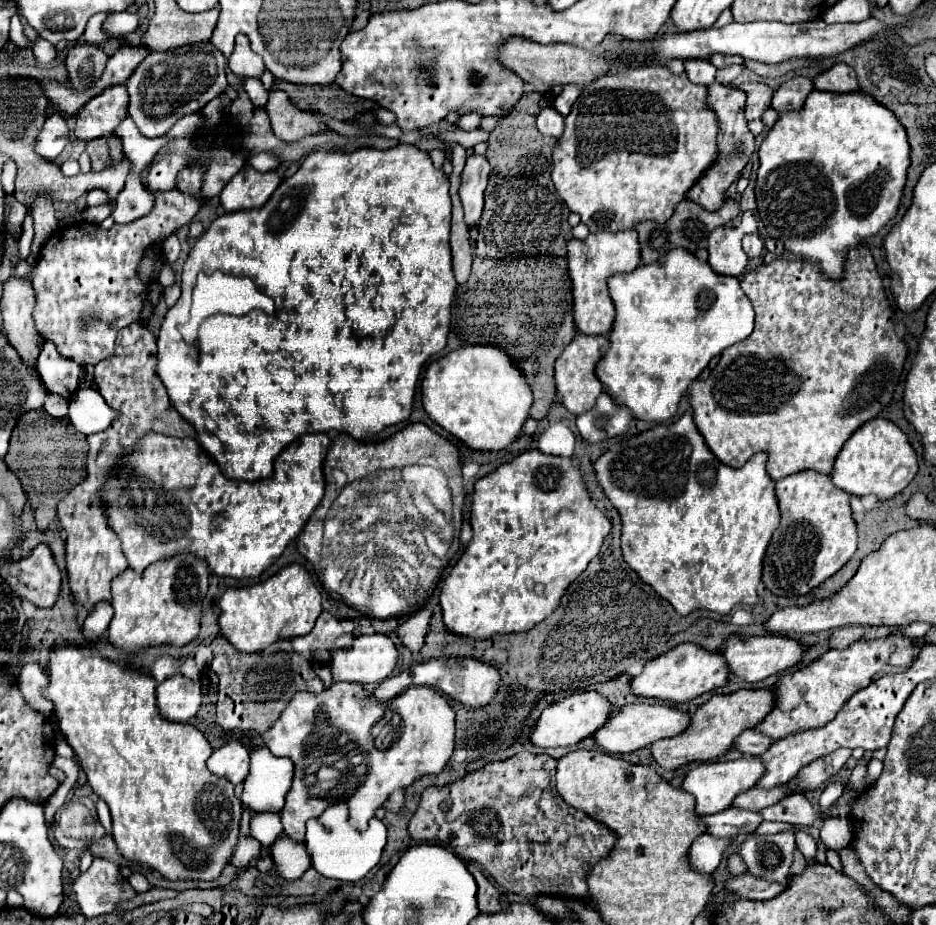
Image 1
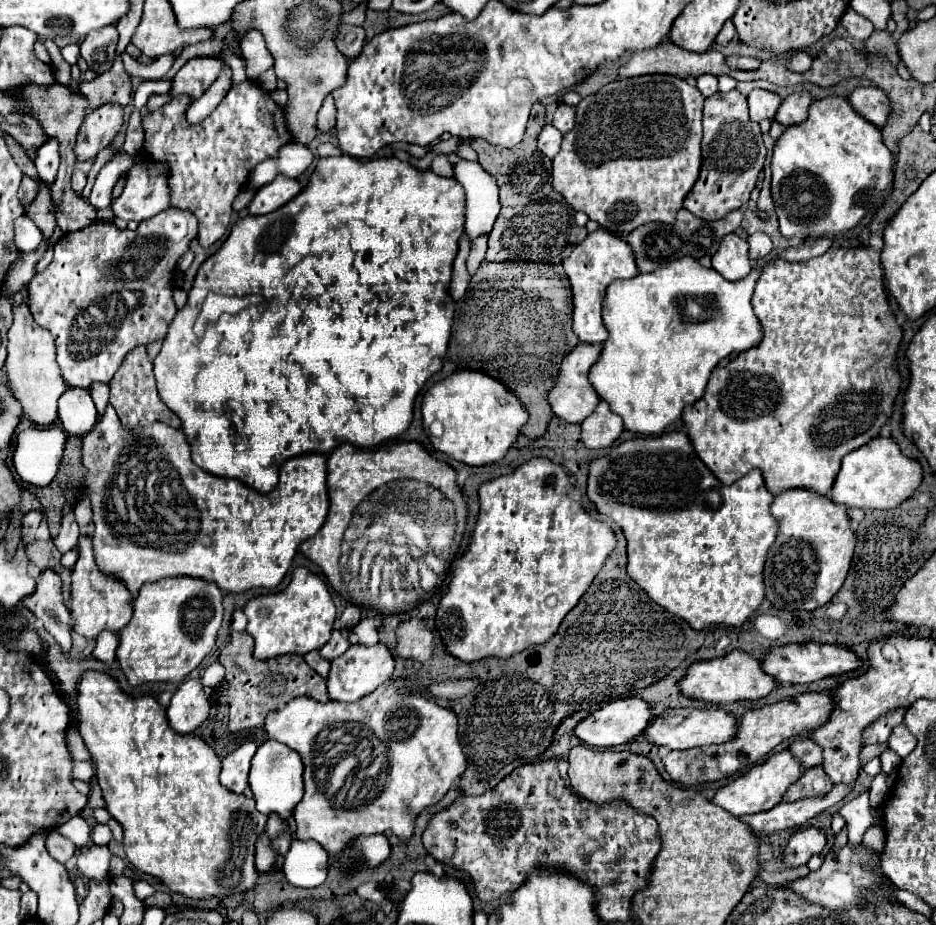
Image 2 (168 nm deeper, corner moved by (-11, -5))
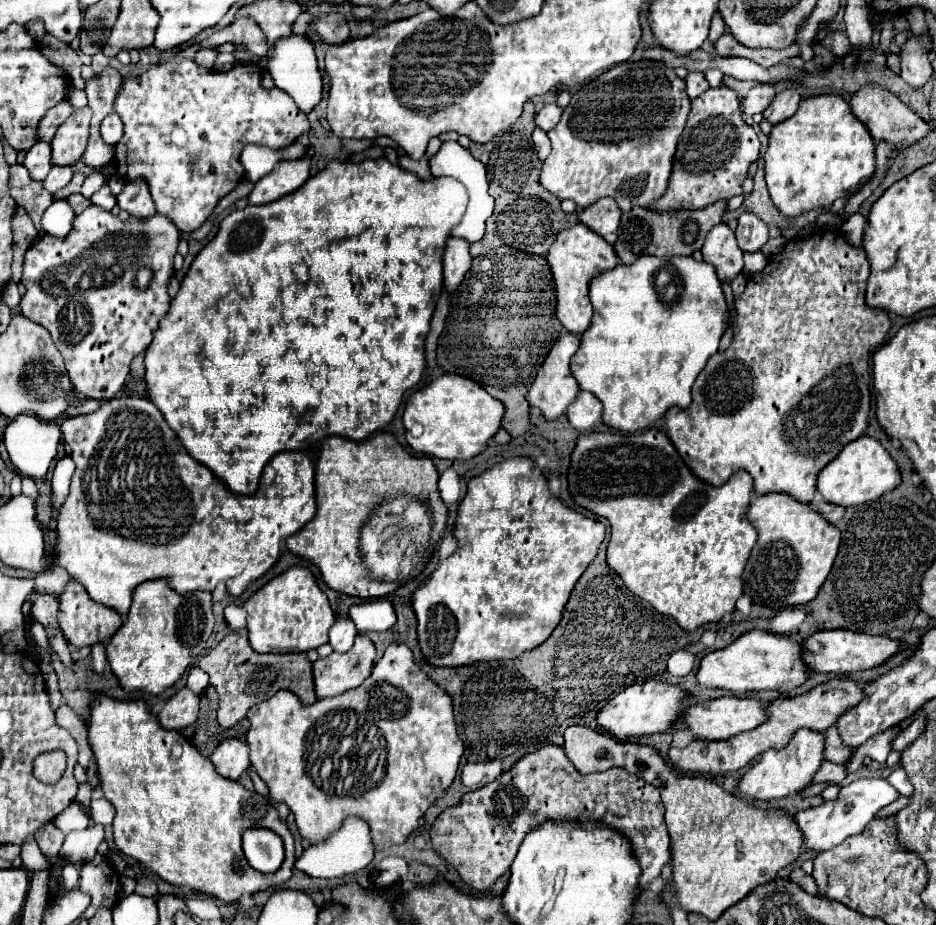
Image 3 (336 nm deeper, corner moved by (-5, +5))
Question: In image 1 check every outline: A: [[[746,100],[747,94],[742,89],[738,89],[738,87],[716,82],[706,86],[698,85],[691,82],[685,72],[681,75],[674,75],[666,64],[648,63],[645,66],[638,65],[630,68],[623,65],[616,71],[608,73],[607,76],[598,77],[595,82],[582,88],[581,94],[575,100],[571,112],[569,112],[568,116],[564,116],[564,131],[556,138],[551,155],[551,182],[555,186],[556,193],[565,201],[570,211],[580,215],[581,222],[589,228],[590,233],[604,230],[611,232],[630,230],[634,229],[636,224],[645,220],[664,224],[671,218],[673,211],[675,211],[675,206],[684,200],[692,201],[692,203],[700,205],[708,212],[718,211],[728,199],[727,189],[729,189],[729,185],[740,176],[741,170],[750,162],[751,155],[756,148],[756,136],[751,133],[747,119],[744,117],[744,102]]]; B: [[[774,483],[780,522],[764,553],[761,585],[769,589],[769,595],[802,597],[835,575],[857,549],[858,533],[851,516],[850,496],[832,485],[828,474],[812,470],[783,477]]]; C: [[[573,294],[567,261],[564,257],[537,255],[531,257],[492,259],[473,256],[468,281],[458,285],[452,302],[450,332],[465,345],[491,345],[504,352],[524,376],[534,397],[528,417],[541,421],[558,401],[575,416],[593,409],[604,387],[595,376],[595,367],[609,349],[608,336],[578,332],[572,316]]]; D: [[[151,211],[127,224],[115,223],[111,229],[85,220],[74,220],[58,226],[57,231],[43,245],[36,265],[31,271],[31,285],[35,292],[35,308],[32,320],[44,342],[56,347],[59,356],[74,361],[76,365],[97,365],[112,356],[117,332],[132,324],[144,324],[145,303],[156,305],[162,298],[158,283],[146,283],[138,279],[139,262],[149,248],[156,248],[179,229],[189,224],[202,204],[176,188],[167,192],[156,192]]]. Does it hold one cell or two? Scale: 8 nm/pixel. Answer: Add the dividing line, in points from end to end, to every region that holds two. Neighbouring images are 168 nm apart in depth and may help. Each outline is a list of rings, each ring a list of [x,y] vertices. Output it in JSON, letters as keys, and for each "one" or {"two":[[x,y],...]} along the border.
{"A":{"two":[[706,86],[705,106],[716,120],[716,153],[708,167],[686,191],[686,199]]},"B":"one","C":{"two":[[577,331],[553,364],[555,398],[557,400]]},"D":"one"}

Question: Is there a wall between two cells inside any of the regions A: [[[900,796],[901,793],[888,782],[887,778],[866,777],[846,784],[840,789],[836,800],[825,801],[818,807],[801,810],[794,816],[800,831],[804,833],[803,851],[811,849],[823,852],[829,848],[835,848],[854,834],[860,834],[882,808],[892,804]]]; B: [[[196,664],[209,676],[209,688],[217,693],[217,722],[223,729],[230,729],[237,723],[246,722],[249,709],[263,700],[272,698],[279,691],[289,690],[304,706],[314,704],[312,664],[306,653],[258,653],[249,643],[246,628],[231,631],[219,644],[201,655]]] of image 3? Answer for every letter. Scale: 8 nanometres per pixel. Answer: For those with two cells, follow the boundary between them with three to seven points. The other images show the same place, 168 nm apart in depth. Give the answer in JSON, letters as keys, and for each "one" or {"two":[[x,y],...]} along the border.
{"A":"one","B":"one"}

